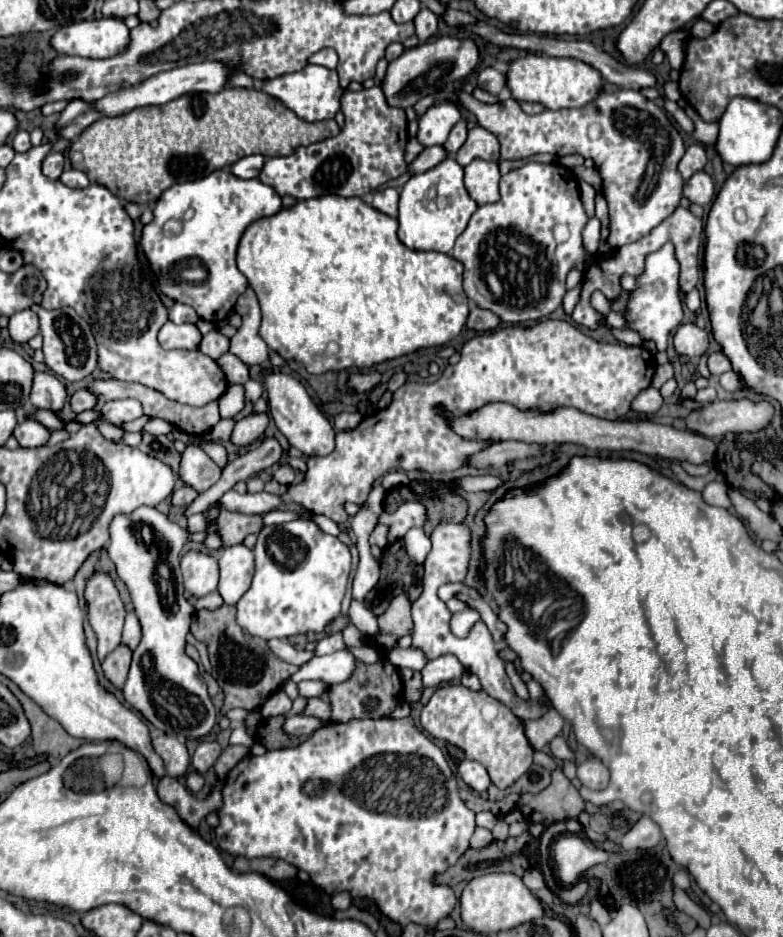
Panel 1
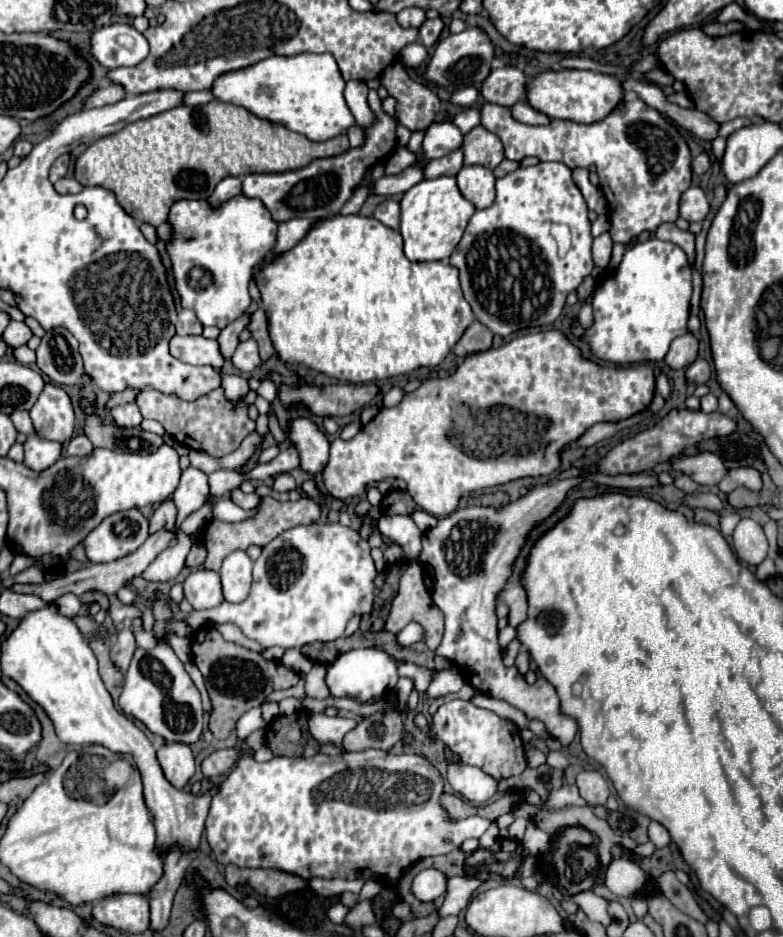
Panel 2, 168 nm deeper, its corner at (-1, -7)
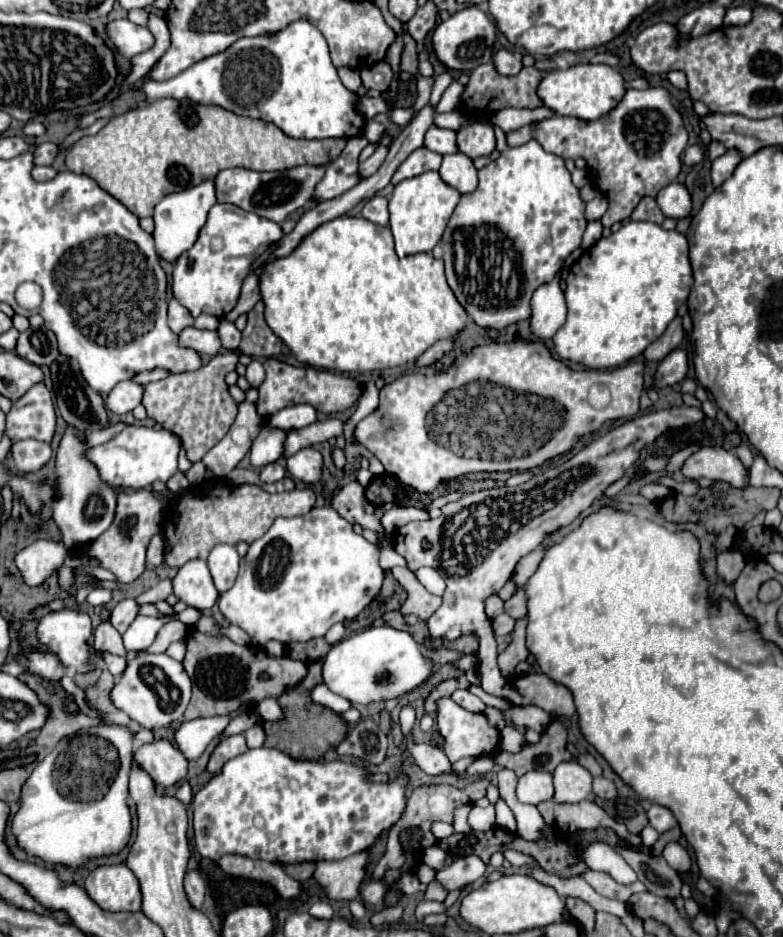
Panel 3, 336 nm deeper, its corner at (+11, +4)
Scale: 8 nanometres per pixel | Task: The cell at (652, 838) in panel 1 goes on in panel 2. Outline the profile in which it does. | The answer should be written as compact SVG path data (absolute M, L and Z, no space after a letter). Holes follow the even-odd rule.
M651 821L651 825L649 825L649 841L653 841L653 845L655 845L657 849L661 849L661 847L669 845L671 839L669 839L667 829L665 829L661 823Z

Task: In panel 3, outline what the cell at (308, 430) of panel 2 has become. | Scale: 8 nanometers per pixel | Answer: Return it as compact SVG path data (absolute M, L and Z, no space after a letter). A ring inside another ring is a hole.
M305 448L287 458L287 470L293 478L319 486L323 476L323 456L315 448Z

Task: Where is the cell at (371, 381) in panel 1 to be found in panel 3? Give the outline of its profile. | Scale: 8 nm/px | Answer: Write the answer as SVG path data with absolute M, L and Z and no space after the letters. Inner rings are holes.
M267 358L263 362L263 366L267 368L267 376L265 376L265 382L257 388L259 398L255 402L257 414L263 420L287 406L295 406L295 404L303 404L303 402L311 404L313 408L317 408L323 414L343 412L343 410L351 408L357 402L357 398L361 396L361 386L353 378L345 378L341 374L317 370L311 366L291 366L291 364L273 360L273 358Z

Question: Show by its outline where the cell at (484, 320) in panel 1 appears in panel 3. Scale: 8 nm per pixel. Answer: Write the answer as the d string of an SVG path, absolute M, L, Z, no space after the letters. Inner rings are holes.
M439 340L435 342L425 354L421 354L415 362L415 368L423 368L423 366L429 366L429 364L435 364L441 356L445 356L449 350L453 348L453 340Z

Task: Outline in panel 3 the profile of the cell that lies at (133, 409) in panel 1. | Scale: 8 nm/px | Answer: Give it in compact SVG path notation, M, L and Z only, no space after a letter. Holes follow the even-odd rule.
M125 380L125 382L119 382L107 396L105 404L111 412L115 414L125 414L125 412L131 412L135 406L141 404L141 398L143 398L143 384L137 384L133 380Z

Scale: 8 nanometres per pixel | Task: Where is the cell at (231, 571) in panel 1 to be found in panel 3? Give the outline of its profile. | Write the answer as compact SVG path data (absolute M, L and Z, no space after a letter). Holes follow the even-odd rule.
M231 544L215 546L211 550L207 562L209 562L209 570L211 570L217 590L219 592L229 590L229 586L233 586L233 582L237 578L237 570L239 570L239 554L237 554L235 546L231 546Z

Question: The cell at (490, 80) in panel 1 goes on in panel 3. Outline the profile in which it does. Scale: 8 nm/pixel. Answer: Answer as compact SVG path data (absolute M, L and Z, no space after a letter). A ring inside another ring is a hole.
M499 50L499 52L495 54L493 62L495 62L497 70L501 70L501 74L505 74L505 76L519 74L519 72L521 72L521 68L523 68L521 58L519 58L519 56L515 56L515 54L513 54L513 52L509 52L509 50Z

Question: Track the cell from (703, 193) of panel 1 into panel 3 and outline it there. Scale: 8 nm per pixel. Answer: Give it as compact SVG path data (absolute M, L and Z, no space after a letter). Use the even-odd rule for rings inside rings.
M673 182L665 188L661 188L657 194L657 204L659 204L661 212L673 220L685 218L691 212L691 196L689 196L687 188L679 182Z

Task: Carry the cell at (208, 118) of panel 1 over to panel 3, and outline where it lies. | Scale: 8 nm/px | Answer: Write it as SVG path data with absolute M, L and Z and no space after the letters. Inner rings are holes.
M163 98L147 104L145 108L129 110L117 118L111 118L95 136L85 136L79 142L75 142L73 148L67 152L65 164L71 172L93 178L105 192L109 192L123 206L127 206L137 218L145 218L153 214L153 208L163 196L193 188L205 180L213 180L219 170L239 166L257 172L273 172L273 170L289 170L303 164L323 166L331 162L331 152L335 152L337 158L343 148L345 148L343 138L293 140L285 136L271 122L241 118L221 106L201 106L189 100L177 102L173 98Z

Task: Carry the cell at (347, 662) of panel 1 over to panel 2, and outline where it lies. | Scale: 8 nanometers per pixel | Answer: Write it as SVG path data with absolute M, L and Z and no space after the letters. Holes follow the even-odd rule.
M353 649L347 653L341 653L333 663L327 665L327 677L325 683L335 697L351 697L357 701L367 701L373 697L383 697L389 693L397 683L397 667L389 653L381 649Z

